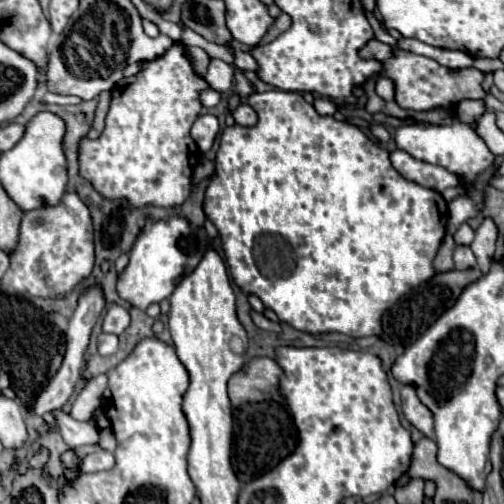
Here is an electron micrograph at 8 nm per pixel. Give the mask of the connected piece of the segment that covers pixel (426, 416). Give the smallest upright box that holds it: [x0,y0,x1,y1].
[401,386,433,436]

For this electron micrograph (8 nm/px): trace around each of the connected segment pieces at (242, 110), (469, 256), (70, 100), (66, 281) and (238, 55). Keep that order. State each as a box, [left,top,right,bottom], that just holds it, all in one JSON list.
[[233,104,257,126],[453,246,477,270],[43,92,82,105],[1,192,95,298],[235,50,259,72]]

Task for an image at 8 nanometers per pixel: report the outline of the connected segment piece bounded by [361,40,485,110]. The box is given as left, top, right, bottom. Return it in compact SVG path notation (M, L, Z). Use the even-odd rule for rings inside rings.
M379 40L369 42L369 46L365 46L361 50L361 56L365 56L365 58L377 58L383 64L381 76L387 76L387 78L395 80L395 102L401 108L405 108L405 110L431 110L431 108L439 108L439 106L453 108L463 98L481 100L485 96L485 92L481 88L483 72L479 72L477 68L451 72L449 68L437 64L431 58L411 54L407 50L393 48L389 44L379 42Z

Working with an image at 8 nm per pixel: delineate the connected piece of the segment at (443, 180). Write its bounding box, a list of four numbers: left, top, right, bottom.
[391,150,459,192]

